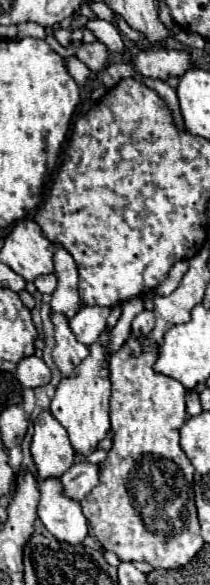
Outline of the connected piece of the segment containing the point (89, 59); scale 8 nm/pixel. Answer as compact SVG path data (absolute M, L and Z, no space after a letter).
M102 41L94 43L82 43L76 51L76 57L90 69L90 71L102 71L106 67L108 59L108 47Z

